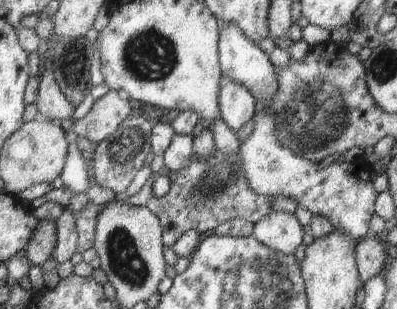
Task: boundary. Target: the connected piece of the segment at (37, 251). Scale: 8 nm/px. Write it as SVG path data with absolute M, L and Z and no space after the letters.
M42 220L36 226L36 232L32 232L32 240L28 240L26 257L29 264L41 267L52 258L57 242L57 226L52 220Z

